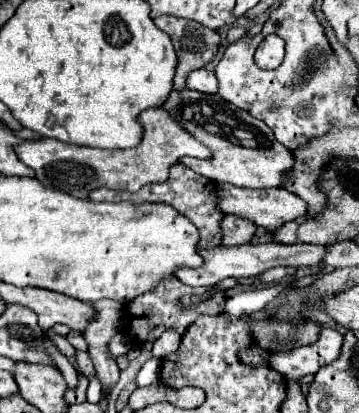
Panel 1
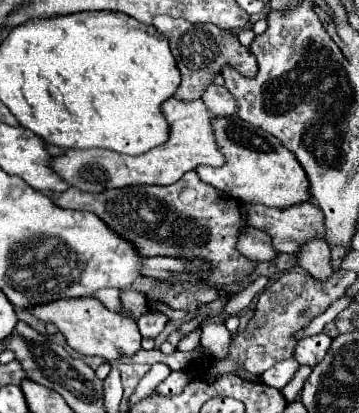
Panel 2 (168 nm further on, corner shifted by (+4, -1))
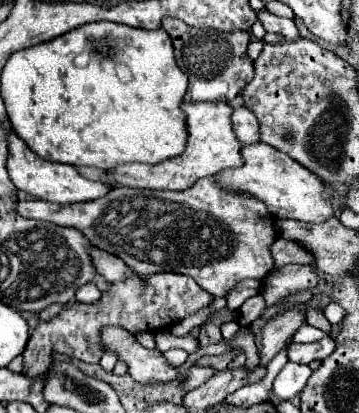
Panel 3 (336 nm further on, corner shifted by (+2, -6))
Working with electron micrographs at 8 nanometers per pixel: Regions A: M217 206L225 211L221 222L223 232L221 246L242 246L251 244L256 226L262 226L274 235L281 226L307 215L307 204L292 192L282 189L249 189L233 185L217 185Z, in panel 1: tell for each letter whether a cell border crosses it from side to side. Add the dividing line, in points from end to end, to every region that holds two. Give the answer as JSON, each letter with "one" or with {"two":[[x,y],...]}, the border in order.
{"A":{"two":[[225,214],[232,213],[249,219],[257,225]]}}

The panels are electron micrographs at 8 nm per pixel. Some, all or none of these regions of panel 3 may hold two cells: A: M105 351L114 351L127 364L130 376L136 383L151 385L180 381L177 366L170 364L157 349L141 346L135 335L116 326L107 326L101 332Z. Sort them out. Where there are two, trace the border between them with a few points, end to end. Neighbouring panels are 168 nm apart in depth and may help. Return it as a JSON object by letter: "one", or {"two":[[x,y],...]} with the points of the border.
{"A":"one"}

